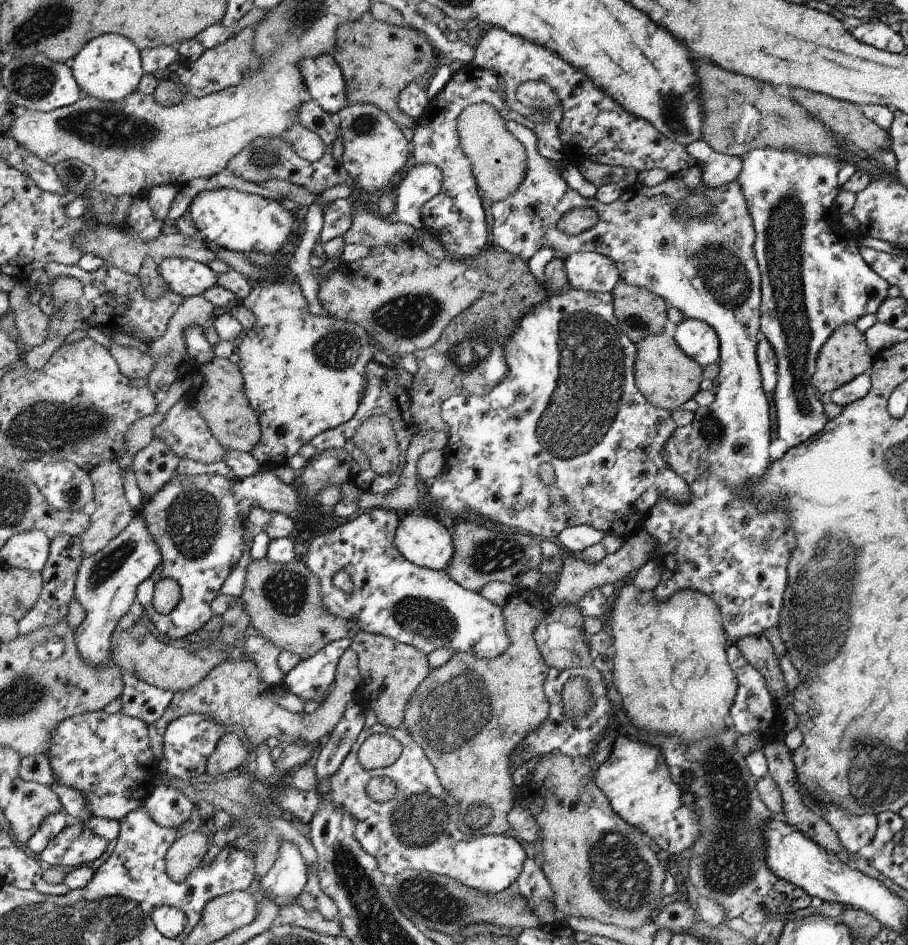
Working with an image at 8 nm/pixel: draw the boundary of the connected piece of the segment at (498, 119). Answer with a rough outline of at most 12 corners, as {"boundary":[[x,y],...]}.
{"boundary":[[488,103],[457,124],[478,188],[494,203],[524,182],[525,145]]}

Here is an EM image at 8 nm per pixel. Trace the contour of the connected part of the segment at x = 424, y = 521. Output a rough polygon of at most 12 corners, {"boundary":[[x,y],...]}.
{"boundary":[[402,513],[397,549],[441,571],[452,538],[434,518]]}

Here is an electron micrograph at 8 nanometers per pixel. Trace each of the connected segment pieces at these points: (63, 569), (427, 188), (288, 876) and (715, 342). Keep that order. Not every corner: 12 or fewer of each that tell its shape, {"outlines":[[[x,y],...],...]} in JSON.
{"outlines":[[[51,535],[38,604],[21,635],[66,619],[83,560],[79,536]],[[435,164],[411,167],[394,189],[395,219],[423,229],[421,208],[442,190]],[[284,841],[274,866],[259,879],[258,900],[280,907],[306,891],[307,866]],[[686,319],[674,336],[703,367],[718,363],[720,337],[706,321]]]}

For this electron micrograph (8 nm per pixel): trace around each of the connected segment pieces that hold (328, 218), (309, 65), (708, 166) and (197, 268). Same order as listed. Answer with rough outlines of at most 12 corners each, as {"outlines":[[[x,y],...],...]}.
{"outlines":[[[338,199],[324,209],[321,245],[343,236],[353,223],[353,207]],[[331,53],[302,59],[305,90],[326,112],[347,105]],[[706,141],[689,144],[702,182],[709,187],[736,181],[740,157],[717,153]],[[176,257],[161,261],[169,290],[202,295],[218,276],[206,263]]]}

